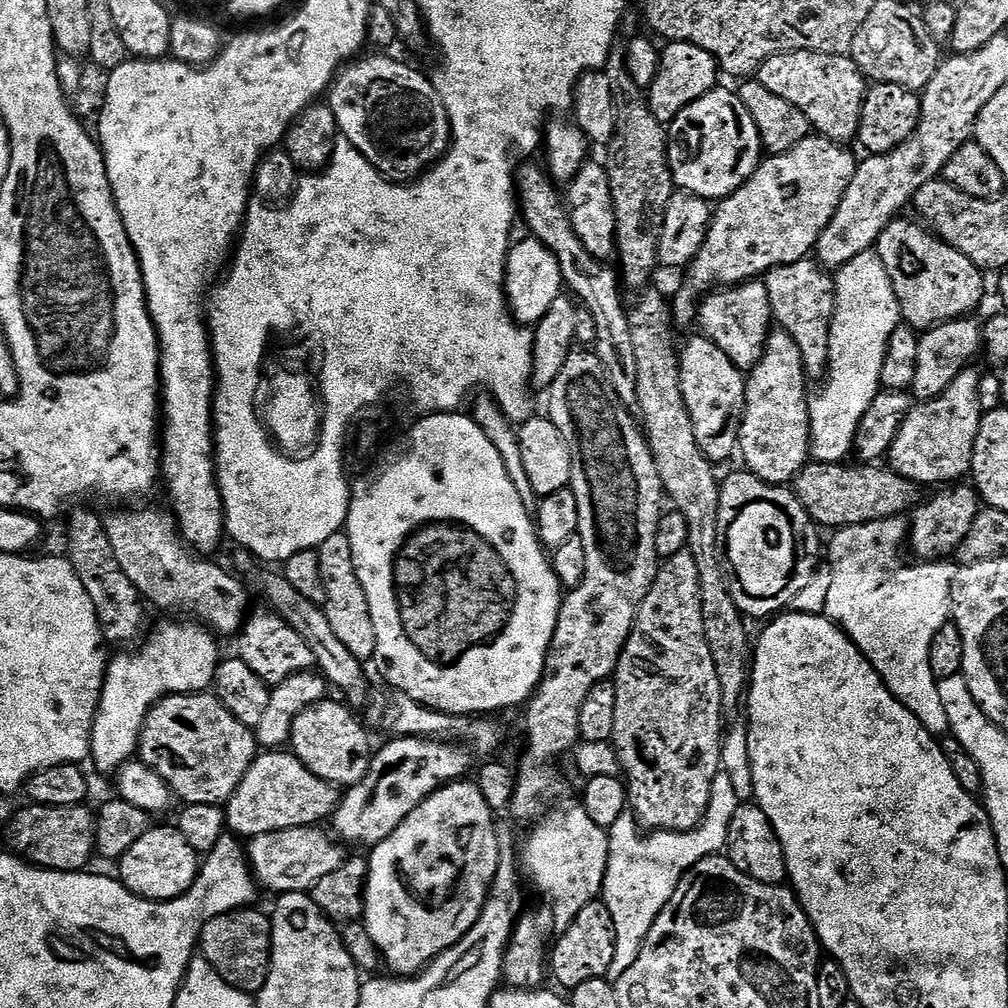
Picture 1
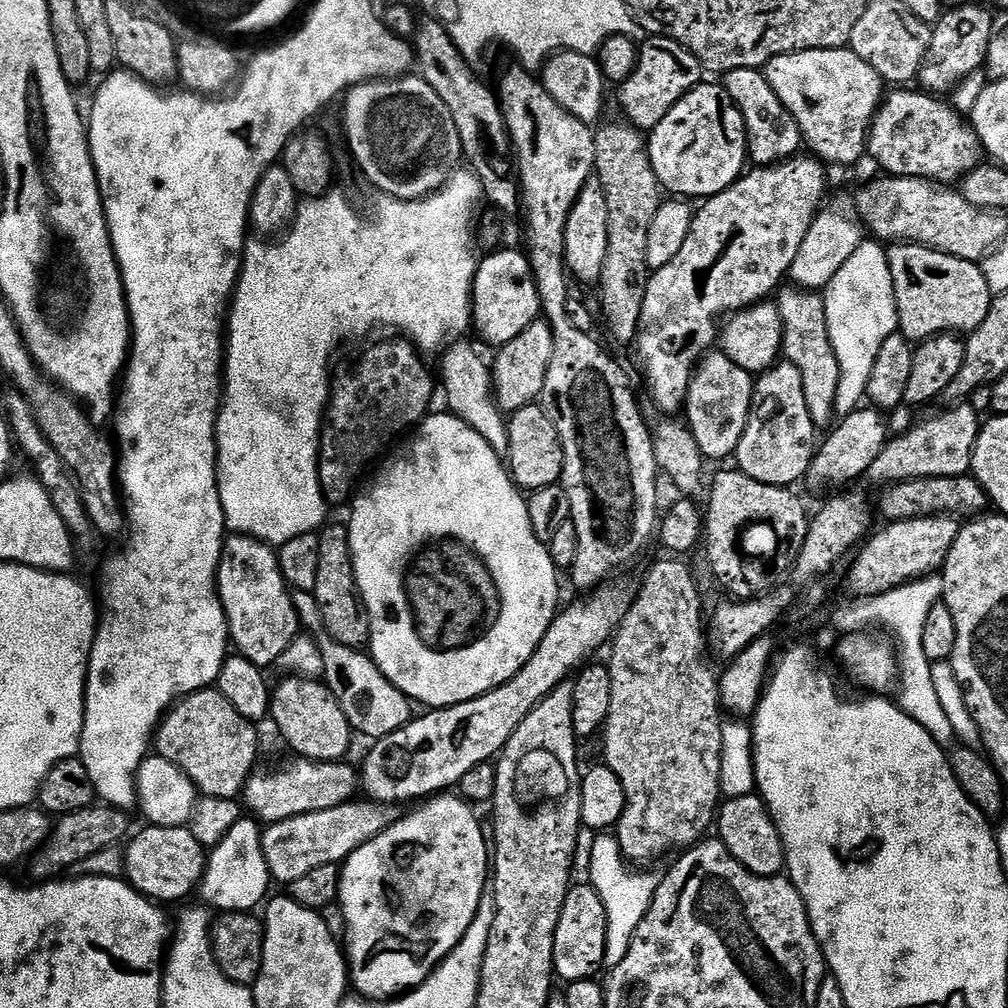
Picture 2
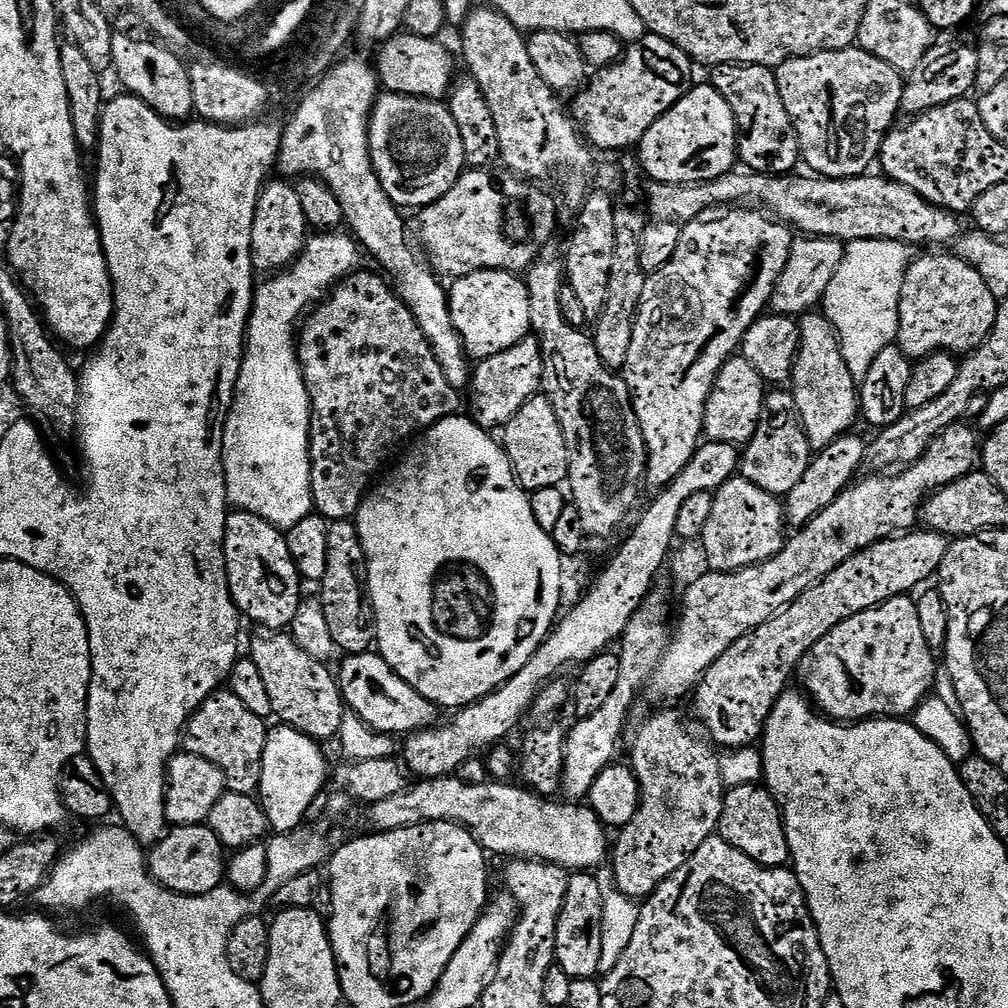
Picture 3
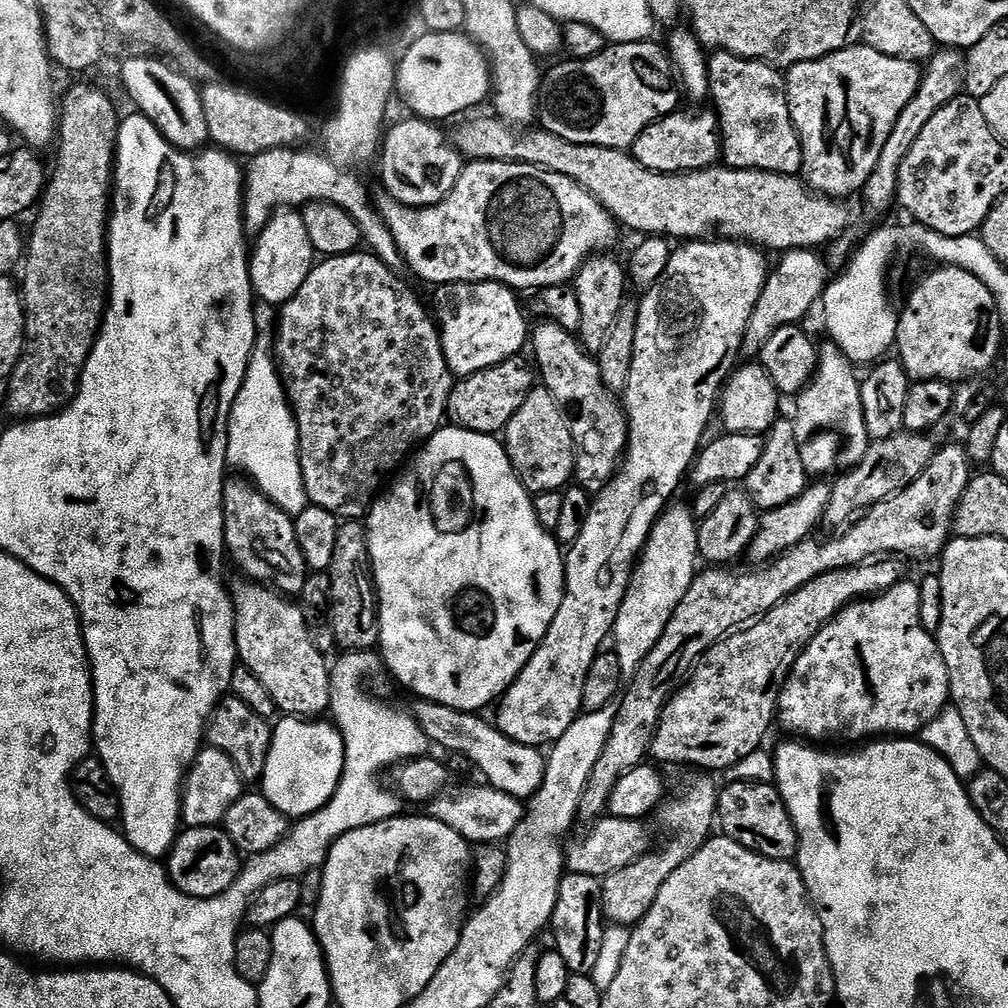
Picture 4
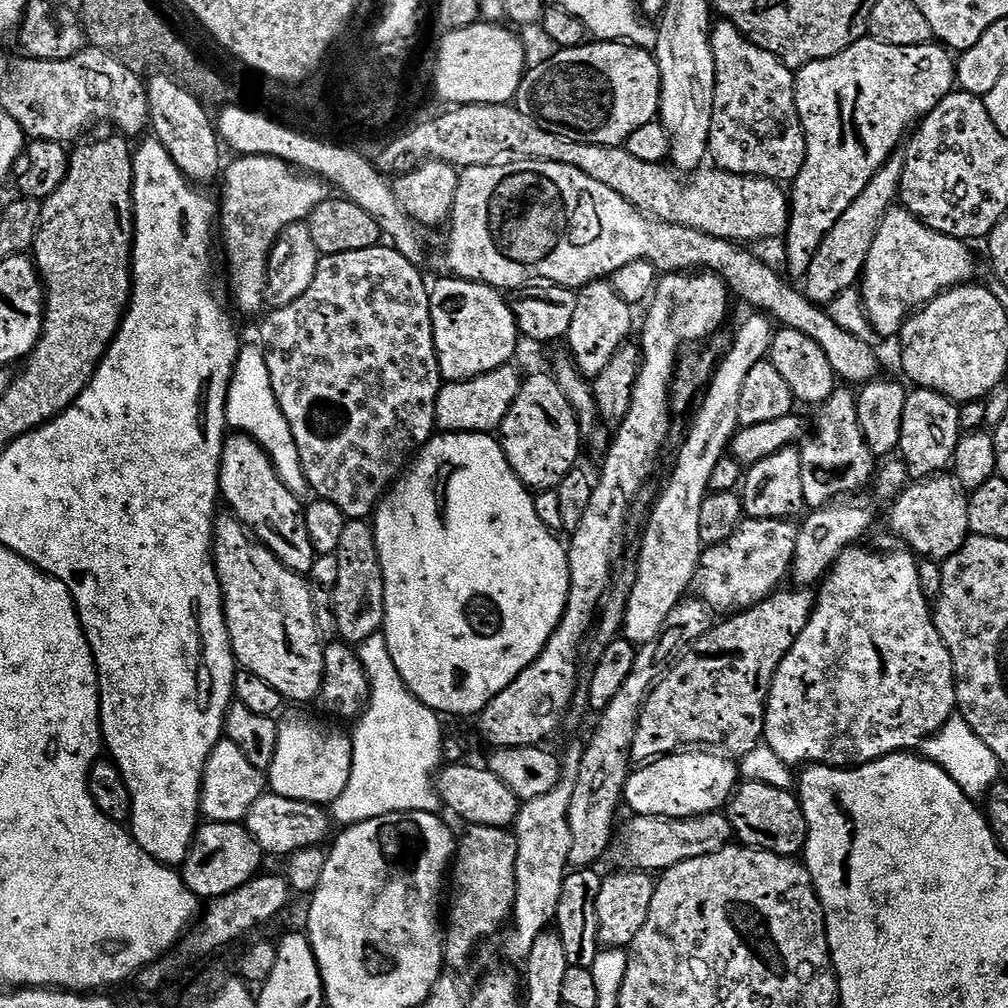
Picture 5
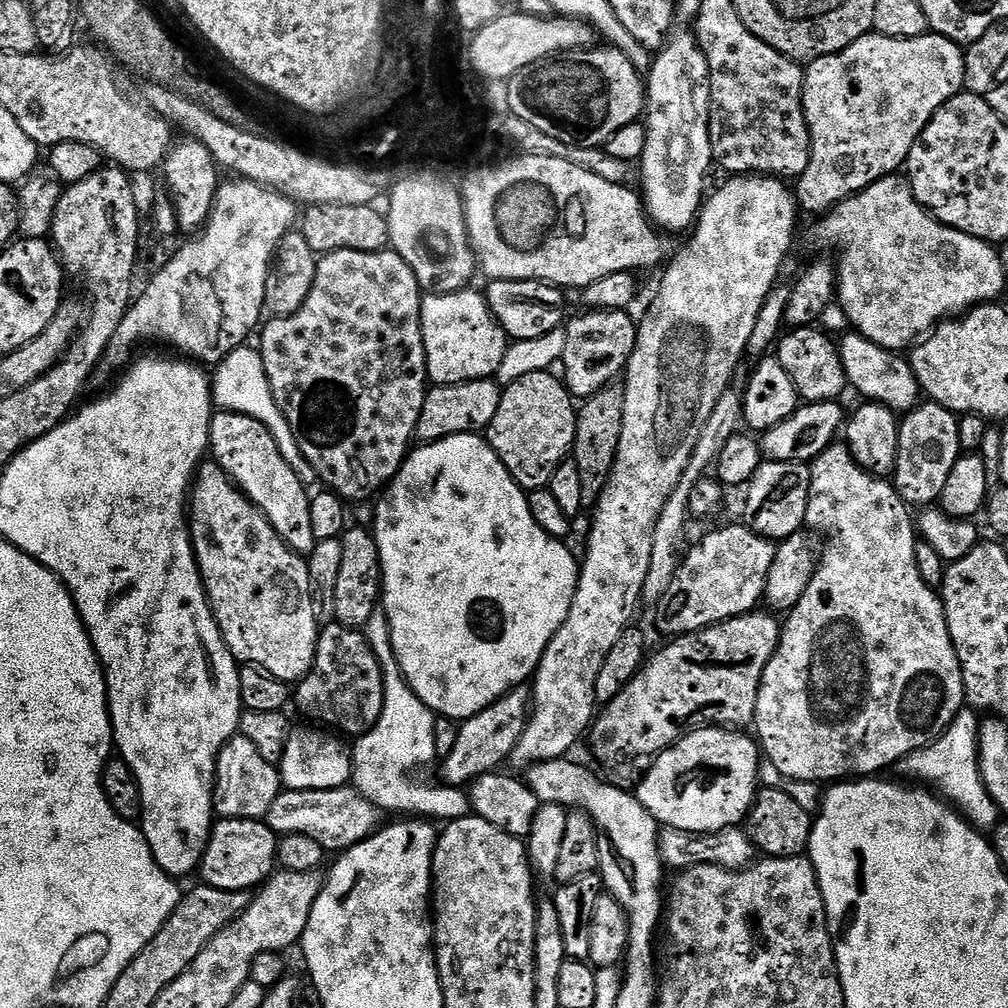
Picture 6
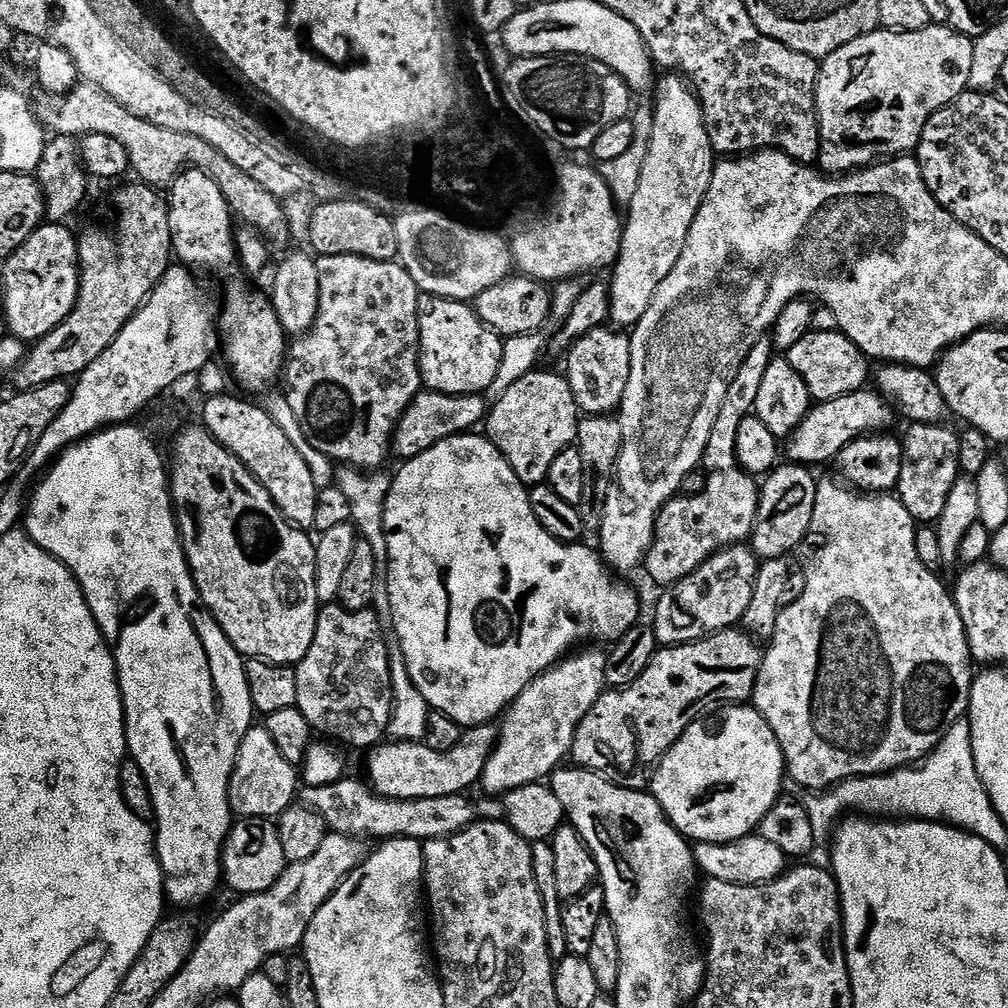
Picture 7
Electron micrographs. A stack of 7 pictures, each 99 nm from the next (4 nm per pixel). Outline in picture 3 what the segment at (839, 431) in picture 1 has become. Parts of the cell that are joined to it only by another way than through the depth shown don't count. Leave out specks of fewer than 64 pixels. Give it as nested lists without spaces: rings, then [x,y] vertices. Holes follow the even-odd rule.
[[[853,240],[845,247],[844,263],[838,266],[836,279],[830,282],[826,297],[826,315],[836,325],[836,335],[842,338],[846,366],[852,369],[852,375],[863,378],[866,370],[874,366],[874,358],[882,350],[893,347],[894,338],[900,325],[900,282],[913,257],[913,249],[896,240]]]

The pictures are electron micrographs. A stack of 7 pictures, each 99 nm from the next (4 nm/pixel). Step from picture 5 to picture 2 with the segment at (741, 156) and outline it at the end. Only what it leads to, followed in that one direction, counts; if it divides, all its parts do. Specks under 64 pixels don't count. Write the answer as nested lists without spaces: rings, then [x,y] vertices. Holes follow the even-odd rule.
[[[739,68],[723,73],[722,87],[728,91],[744,119],[744,129],[748,135],[748,160],[753,165],[779,164],[781,160],[795,157],[801,151],[802,137],[798,122],[794,122],[792,115],[784,109],[761,69]]]

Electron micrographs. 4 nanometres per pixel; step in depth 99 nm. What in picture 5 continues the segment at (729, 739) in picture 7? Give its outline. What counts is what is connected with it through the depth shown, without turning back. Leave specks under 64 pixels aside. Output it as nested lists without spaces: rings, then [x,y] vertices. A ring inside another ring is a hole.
[[[681,750],[637,768],[640,769],[628,777],[623,799],[637,816],[690,818],[718,812],[732,799],[738,787],[737,765],[727,755],[712,750]]]

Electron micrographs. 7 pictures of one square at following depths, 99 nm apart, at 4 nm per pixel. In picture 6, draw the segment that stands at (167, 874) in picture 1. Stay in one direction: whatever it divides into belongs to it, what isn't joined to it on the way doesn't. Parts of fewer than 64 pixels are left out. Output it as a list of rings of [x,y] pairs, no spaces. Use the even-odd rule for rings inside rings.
[[[217,819],[198,869],[203,883],[218,890],[256,890],[277,867],[278,837],[264,820]],[[273,867],[273,868],[272,868]]]

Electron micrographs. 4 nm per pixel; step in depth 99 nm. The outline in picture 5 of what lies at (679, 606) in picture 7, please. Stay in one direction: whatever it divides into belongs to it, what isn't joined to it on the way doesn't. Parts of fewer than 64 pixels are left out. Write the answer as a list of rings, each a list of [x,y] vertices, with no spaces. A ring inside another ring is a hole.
[[[789,519],[742,520],[740,528],[725,543],[709,545],[703,549],[692,580],[695,595],[716,614],[735,614],[760,604],[777,591],[778,585],[781,585],[778,583],[787,577],[798,528],[799,525]]]

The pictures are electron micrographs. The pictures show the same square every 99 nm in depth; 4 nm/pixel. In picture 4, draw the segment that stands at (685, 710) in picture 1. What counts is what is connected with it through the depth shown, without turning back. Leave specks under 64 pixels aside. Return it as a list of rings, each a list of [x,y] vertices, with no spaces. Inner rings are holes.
[[[707,775],[697,776],[700,777],[690,781],[677,796],[669,795],[655,813],[654,819],[668,831],[668,845],[658,849],[657,852],[649,850],[644,856],[639,856],[634,862],[630,862],[628,866],[622,866],[620,870],[614,870],[614,874],[603,877],[600,885],[602,890],[600,906],[604,910],[605,917],[613,925],[635,926],[642,918],[646,918],[650,906],[654,906],[654,898],[658,898],[658,890],[662,890],[662,882],[666,882],[666,878],[670,878],[670,874],[674,874],[674,870],[678,870],[678,866],[682,866],[682,862],[686,862],[713,835],[714,825],[718,820],[718,784],[707,780],[707,778],[712,779]]]

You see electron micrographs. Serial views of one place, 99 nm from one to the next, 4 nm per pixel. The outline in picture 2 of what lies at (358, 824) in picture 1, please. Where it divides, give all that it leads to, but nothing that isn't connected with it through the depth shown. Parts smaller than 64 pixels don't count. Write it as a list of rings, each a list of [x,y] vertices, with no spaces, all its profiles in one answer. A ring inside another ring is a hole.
[[[619,580],[605,582],[589,591],[585,600],[570,605],[565,612],[557,611],[542,642],[538,642],[526,666],[512,680],[473,700],[425,711],[425,716],[417,715],[406,726],[375,741],[364,760],[364,772],[362,768],[358,776],[363,795],[380,804],[399,805],[400,800],[420,802],[433,794],[455,789],[462,774],[474,766],[495,761],[536,703],[565,683],[581,665],[595,657],[592,655],[604,643],[605,647],[615,637],[637,593],[635,587]]]

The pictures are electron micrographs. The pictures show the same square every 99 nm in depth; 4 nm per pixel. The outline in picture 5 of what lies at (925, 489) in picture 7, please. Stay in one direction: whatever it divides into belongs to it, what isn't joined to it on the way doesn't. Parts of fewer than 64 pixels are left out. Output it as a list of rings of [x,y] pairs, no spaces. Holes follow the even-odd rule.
[[[916,388],[908,392],[906,406],[902,410],[902,438],[898,456],[906,462],[909,477],[939,476],[951,465],[952,455],[962,435],[959,412],[955,400],[947,400],[929,388]]]

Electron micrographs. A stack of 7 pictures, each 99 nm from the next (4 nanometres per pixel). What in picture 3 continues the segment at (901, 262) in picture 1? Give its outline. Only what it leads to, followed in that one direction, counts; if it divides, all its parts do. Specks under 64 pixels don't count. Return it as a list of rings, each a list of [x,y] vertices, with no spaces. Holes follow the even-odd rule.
[[[955,254],[913,259],[900,282],[900,325],[895,343],[913,361],[933,352],[973,352],[996,321],[998,299],[990,292],[975,266]]]

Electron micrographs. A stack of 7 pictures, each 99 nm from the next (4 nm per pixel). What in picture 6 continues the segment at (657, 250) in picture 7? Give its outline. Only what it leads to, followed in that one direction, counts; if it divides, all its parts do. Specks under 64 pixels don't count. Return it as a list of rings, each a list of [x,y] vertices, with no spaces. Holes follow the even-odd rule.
[[[673,31],[663,48],[655,53],[652,73],[646,76],[646,127],[648,138],[644,153],[638,161],[638,180],[644,183],[642,199],[648,219],[657,229],[665,233],[687,233],[695,225],[701,207],[706,199],[704,183],[708,180],[708,171],[714,168],[708,119],[712,117],[712,83],[708,73],[706,54],[696,40],[695,31]]]

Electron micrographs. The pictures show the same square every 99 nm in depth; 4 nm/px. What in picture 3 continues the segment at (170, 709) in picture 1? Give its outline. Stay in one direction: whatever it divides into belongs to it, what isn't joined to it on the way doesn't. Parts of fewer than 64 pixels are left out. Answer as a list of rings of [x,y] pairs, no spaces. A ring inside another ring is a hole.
[[[217,690],[211,692],[188,719],[184,727],[182,748],[218,766],[224,775],[227,791],[251,796],[257,791],[262,778],[262,756],[269,731],[266,721],[258,718],[258,714],[246,710],[245,704],[239,698],[234,698],[232,692]]]

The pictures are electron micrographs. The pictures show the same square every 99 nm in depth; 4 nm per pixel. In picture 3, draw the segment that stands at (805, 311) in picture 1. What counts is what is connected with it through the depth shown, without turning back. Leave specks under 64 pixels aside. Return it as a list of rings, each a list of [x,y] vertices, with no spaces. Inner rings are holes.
[[[811,310],[805,312],[799,317],[798,323],[800,325],[800,345],[798,346],[798,354],[796,361],[792,367],[792,379],[790,381],[791,391],[796,398],[796,414],[800,418],[800,425],[804,427],[804,433],[808,439],[808,445],[812,447],[813,453],[819,454],[826,446],[830,446],[830,442],[834,442],[840,436],[849,435],[853,431],[852,423],[858,420],[858,413],[860,410],[860,397],[858,395],[858,380],[852,375],[852,369],[846,366],[846,358],[844,357],[844,346],[841,337],[836,335],[836,325],[829,320],[827,315],[820,310]]]

